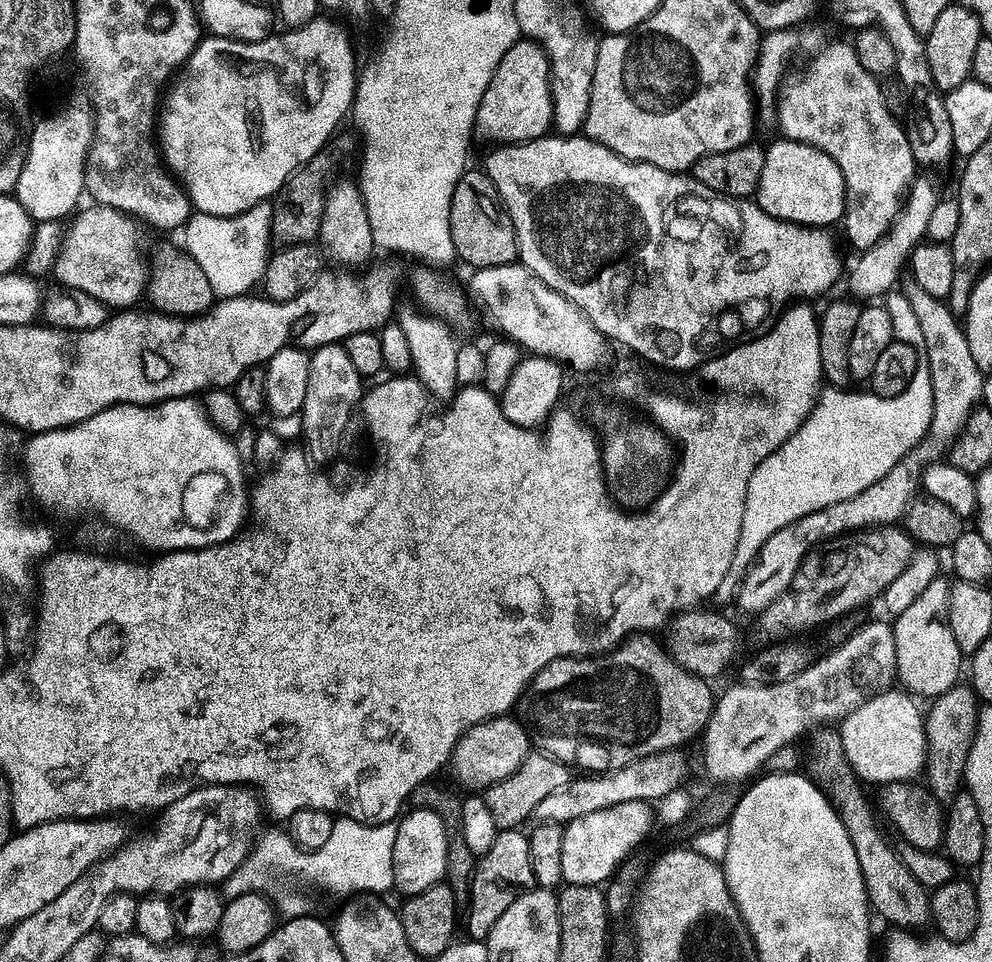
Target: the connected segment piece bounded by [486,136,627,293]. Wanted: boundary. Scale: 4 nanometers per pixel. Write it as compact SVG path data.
M586 136L540 137L526 144L499 145L494 150L486 160L486 170L499 194L497 197L503 209L505 206L510 216L508 220L512 230L516 233L519 263L544 285L558 293L560 288L564 288L564 280L560 280L560 276L556 276L556 268L552 268L552 264L548 264L548 260L544 260L544 252L540 252L540 248L536 248L536 236L532 236L532 216L528 216L528 200L532 200L532 192L536 192L536 188L544 188L544 184L556 184L556 180L564 180L564 172L596 172L596 168L624 168L627 160Z

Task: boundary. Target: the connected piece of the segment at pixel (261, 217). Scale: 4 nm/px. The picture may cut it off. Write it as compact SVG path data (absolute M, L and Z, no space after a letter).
M261 202L255 208L249 208L247 212L243 212L240 216L226 217L200 214L190 220L186 227L186 233L188 233L187 255L191 256L192 261L200 267L202 274L206 274L213 293L217 297L226 300L234 299L237 296L249 295L254 290L251 288L258 287L259 289L261 287L270 259L268 246L270 247L273 243L273 215L273 205L268 202Z

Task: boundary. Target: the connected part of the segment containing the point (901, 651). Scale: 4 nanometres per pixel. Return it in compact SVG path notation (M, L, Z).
M939 578L905 613L897 615L891 625L894 645L894 672L903 691L913 697L925 696L928 702L945 696L960 680L962 653L948 625L949 581Z

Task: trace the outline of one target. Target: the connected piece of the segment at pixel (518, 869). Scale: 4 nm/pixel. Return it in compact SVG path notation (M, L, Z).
M520 830L501 831L499 835L497 835L495 846L493 846L492 849L490 849L488 853L483 856L479 863L477 863L480 865L478 865L476 868L476 881L474 881L473 884L471 882L470 884L470 890L472 886L472 909L470 909L468 912L468 932L470 935L472 935L469 937L471 937L473 941L476 942L487 941L488 935L492 933L492 931L494 930L494 926L498 922L498 918L502 918L502 914L506 914L506 910L510 910L510 906L512 905L514 899L514 891L512 892L512 884L520 884L523 882L523 880L526 880L526 882L532 880L532 863L530 862L530 839L527 835L523 836L522 833L524 832Z

